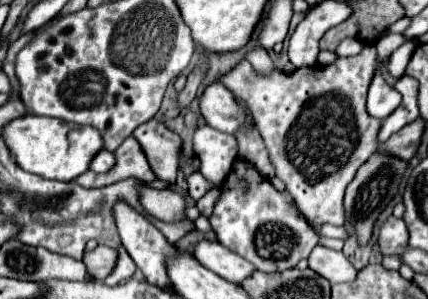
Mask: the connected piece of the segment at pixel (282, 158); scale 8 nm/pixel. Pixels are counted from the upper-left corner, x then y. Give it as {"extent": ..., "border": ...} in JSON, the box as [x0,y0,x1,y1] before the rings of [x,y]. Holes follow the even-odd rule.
{"extent":[222,45,382,225],"border":[[[366,45],[354,57],[338,57],[332,65],[302,67],[290,75],[280,69],[274,69],[270,75],[256,75],[252,65],[242,61],[222,77],[222,83],[248,105],[270,153],[276,177],[284,181],[286,191],[314,225],[344,225],[344,191],[356,169],[380,145],[378,129],[382,121],[366,113],[366,91],[376,65],[374,57],[376,49]],[[298,117],[300,129],[292,129],[292,137],[288,131]]]}

